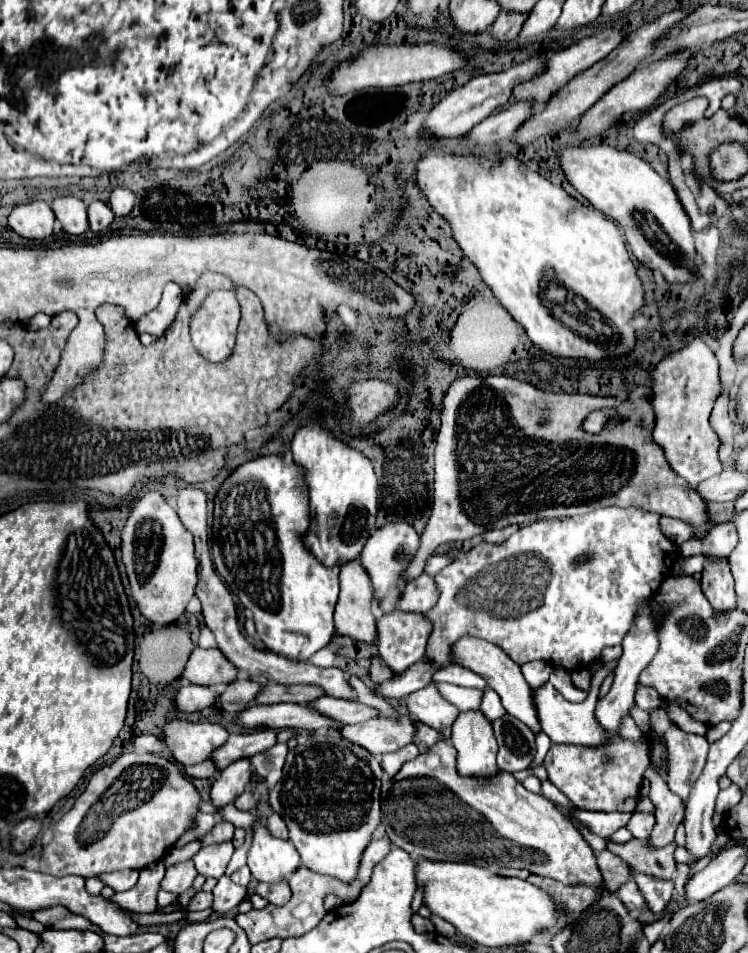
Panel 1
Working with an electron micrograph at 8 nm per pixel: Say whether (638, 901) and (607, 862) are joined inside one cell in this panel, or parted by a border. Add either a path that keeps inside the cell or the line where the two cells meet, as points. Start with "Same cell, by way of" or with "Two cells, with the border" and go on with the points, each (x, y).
Two cells, with the border (616, 894), (617, 890), (620, 888), (620, 885), (626, 884), (628, 881), (631, 881), (632, 879)

